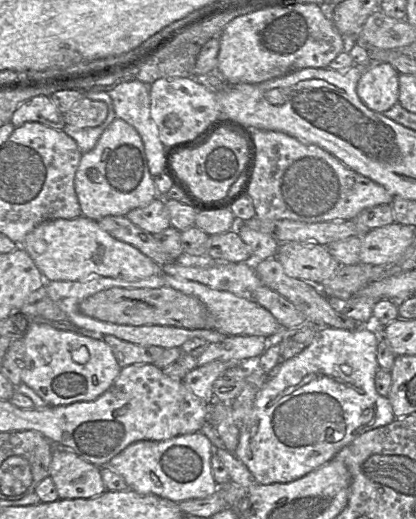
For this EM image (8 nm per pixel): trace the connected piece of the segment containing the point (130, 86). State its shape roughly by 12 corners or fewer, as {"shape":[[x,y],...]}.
{"shape":[[149,86],[108,92],[116,118],[141,137],[149,172],[164,172],[165,146],[150,116]]}

